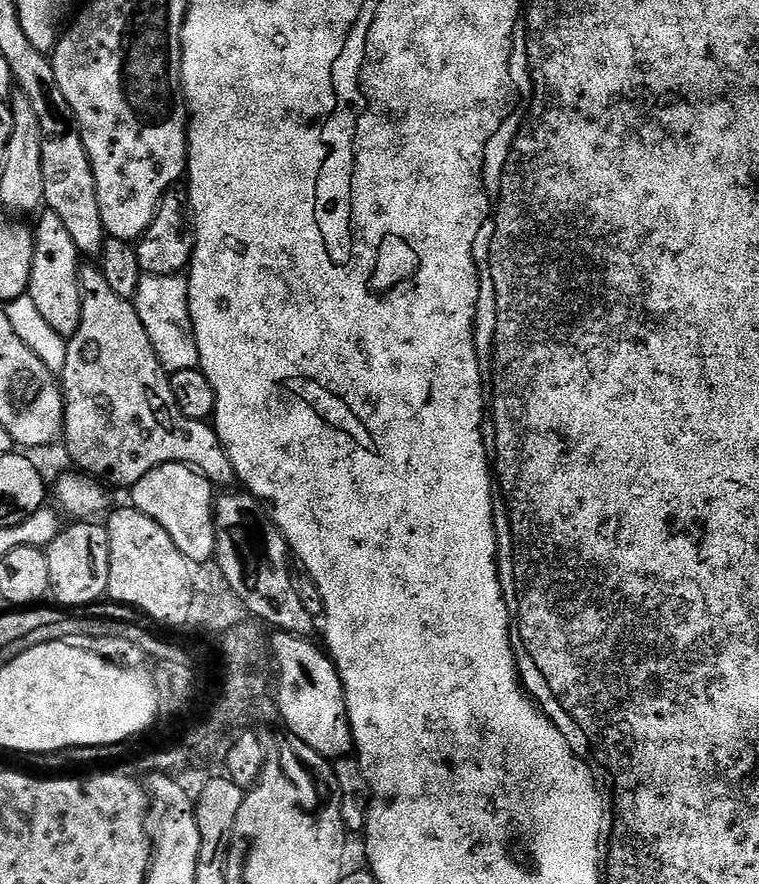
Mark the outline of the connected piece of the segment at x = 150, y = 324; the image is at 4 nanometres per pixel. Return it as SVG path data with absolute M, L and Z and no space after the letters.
M143 275L134 303L138 318L142 318L142 326L146 326L146 334L150 334L154 354L158 354L158 362L164 367L165 372L171 374L200 367L198 342L190 316L187 275Z

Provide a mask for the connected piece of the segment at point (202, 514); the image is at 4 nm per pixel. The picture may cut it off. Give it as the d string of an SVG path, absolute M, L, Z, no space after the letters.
M163 464L146 478L142 478L130 489L131 507L137 508L146 518L152 518L174 538L174 546L182 550L182 554L193 566L200 566L213 559L216 554L216 518L217 493L201 472L187 464Z

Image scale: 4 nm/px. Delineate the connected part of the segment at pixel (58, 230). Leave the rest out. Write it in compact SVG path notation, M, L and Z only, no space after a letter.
M44 210L39 216L40 222L34 228L34 266L26 294L34 306L38 306L38 314L46 318L46 323L53 330L58 330L62 337L71 338L80 331L80 322L84 319L84 293L80 279L82 257L78 246L74 246L74 238L70 238L58 214Z

